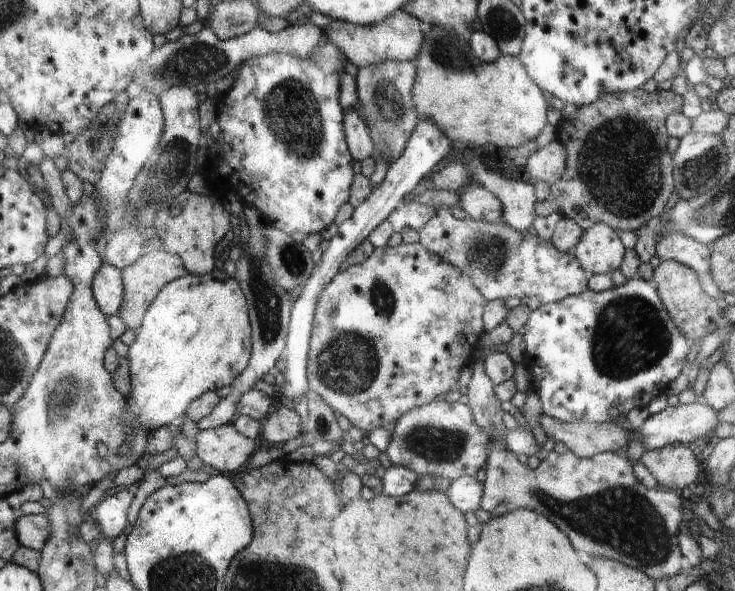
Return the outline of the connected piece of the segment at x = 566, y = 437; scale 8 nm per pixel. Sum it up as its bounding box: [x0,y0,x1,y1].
[538,414,634,459]

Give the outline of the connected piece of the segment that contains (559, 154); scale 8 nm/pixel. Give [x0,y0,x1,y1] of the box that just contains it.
[523,140,568,184]

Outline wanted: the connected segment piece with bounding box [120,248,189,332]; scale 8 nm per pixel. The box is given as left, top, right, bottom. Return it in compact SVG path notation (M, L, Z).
M161 248L159 251L148 253L137 264L123 271L125 283L125 306L121 313L121 318L126 325L135 332L139 332L143 327L145 317L149 309L161 292L177 279L182 279L189 274L188 268L182 256L174 255L168 250Z

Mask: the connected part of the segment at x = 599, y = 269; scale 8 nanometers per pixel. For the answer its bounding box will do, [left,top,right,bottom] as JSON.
[575,223,624,274]

